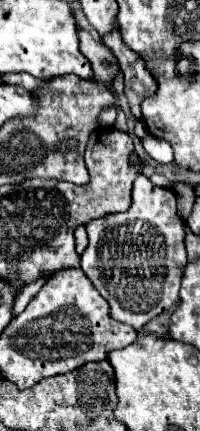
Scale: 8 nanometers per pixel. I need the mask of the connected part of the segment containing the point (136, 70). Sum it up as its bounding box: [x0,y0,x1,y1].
[102,28,156,118]

